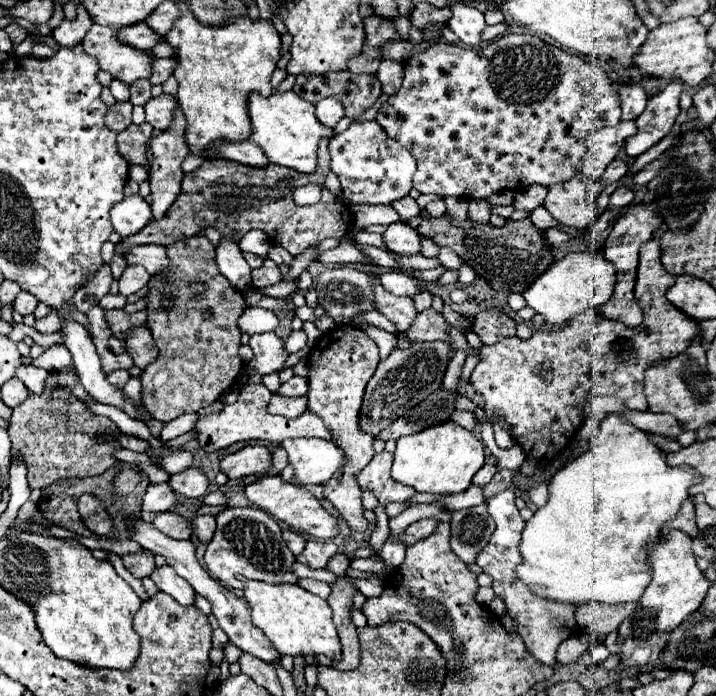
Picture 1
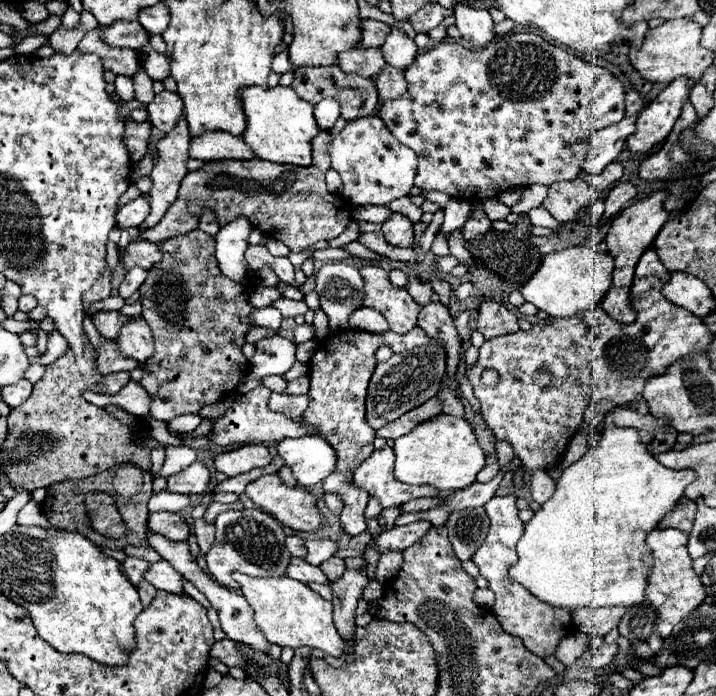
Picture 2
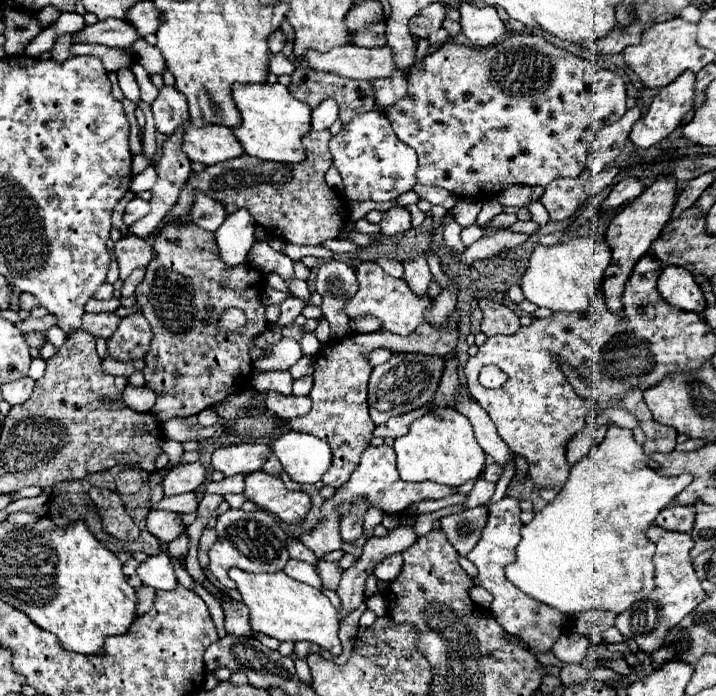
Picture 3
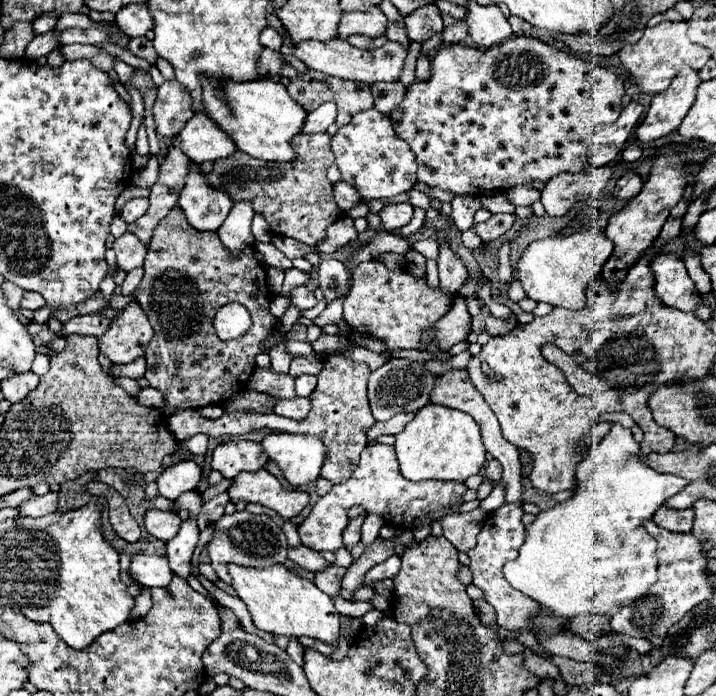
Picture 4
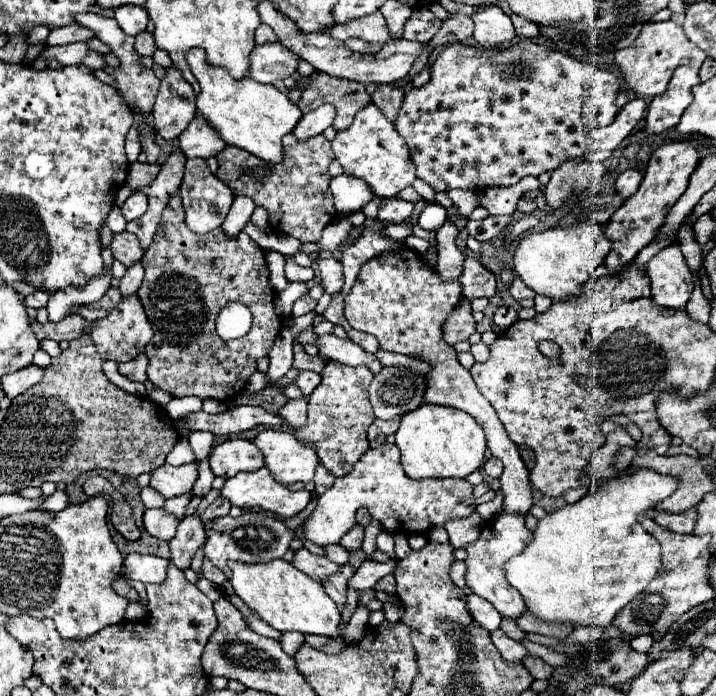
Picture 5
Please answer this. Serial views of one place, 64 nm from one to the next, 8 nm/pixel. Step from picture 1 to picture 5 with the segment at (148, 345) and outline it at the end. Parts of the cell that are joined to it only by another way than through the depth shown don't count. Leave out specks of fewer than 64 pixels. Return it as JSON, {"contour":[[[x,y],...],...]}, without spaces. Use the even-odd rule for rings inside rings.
{"contour":[[[136,294],[124,296],[116,308],[112,308],[104,318],[94,320],[90,326],[90,336],[92,342],[98,350],[98,354],[104,360],[114,360],[114,362],[128,362],[136,358],[140,352],[144,352],[144,346],[152,340],[154,330],[146,318],[146,312],[140,304],[140,298]]]}

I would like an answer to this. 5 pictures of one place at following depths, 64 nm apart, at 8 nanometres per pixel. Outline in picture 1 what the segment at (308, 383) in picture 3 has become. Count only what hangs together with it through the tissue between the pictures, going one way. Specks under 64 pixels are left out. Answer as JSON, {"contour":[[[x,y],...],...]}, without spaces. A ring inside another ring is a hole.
{"contour":[[[302,376],[290,378],[278,390],[278,394],[282,394],[282,396],[306,396],[306,392],[308,392],[308,380]]]}

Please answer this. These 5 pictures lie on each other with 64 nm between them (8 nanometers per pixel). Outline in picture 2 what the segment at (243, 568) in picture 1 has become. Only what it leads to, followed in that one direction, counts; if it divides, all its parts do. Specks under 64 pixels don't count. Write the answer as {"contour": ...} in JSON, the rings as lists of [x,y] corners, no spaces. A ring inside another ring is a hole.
{"contour":[[[228,510],[222,512],[216,522],[216,542],[206,554],[208,570],[214,580],[226,588],[238,588],[232,580],[232,572],[238,570],[248,576],[284,576],[290,562],[290,552],[284,544],[284,530],[274,516],[268,516],[264,510]]]}

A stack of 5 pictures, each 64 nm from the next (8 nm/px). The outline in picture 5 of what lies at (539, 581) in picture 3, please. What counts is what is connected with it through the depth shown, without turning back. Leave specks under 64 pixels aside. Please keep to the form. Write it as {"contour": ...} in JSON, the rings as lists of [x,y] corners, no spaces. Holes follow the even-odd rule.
{"contour":[[[622,428],[608,434],[606,444],[598,448],[588,464],[588,472],[592,480],[600,482],[602,478],[608,478],[606,484],[594,488],[584,500],[576,504],[568,504],[562,510],[550,512],[546,518],[538,522],[538,528],[534,530],[534,540],[526,546],[526,550],[506,562],[506,578],[508,582],[520,590],[526,608],[542,622],[570,622],[574,628],[578,626],[600,626],[606,628],[612,624],[612,620],[622,612],[622,608],[632,602],[644,588],[650,584],[650,580],[660,570],[660,544],[652,534],[648,534],[638,524],[638,514],[644,514],[652,508],[652,504],[668,498],[676,490],[676,478],[662,476],[650,470],[636,470],[634,474],[626,476],[622,472],[620,476],[614,474],[612,468],[612,456],[616,450],[624,446],[634,446],[636,442],[624,432]]]}

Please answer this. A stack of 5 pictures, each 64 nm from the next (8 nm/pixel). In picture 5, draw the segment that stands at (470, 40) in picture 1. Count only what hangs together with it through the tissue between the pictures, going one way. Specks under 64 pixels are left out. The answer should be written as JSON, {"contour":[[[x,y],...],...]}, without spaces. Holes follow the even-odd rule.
{"contour":[[[486,6],[472,14],[474,20],[474,40],[484,48],[494,48],[496,44],[510,44],[516,38],[512,20],[498,8]]]}

